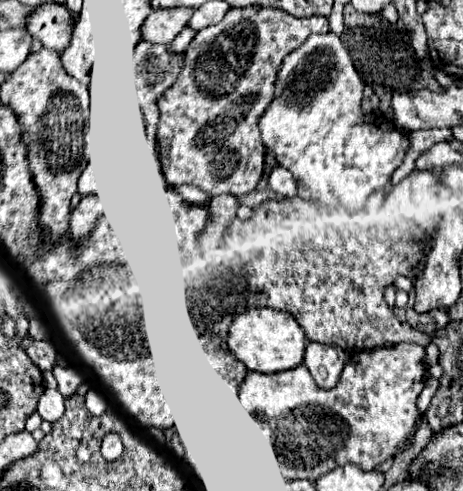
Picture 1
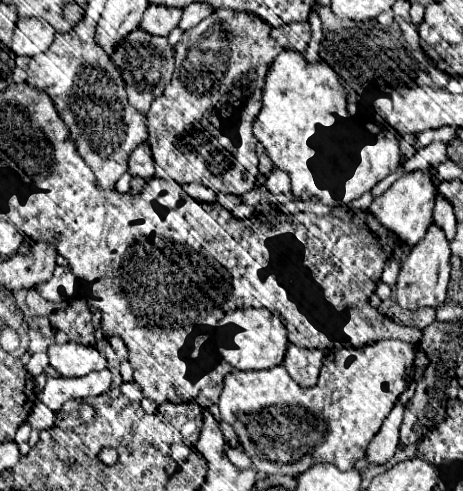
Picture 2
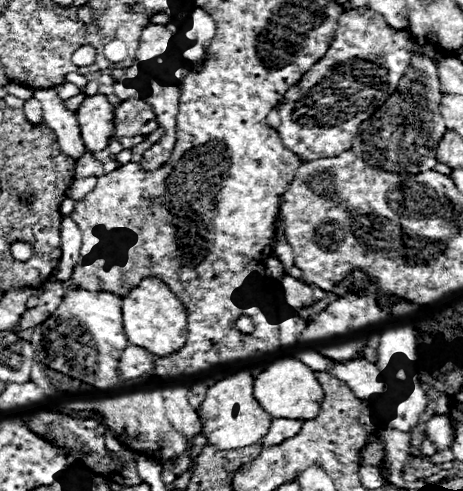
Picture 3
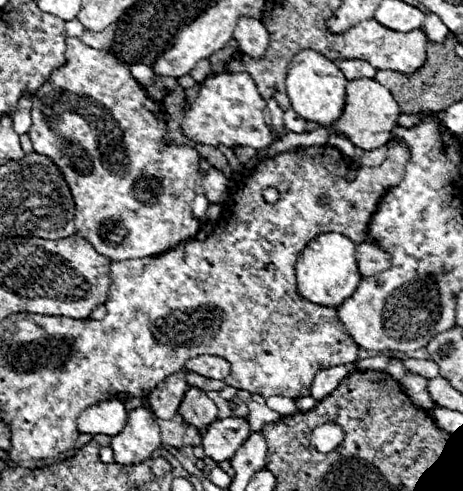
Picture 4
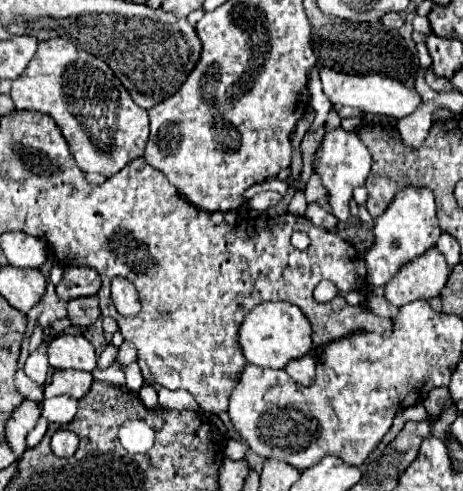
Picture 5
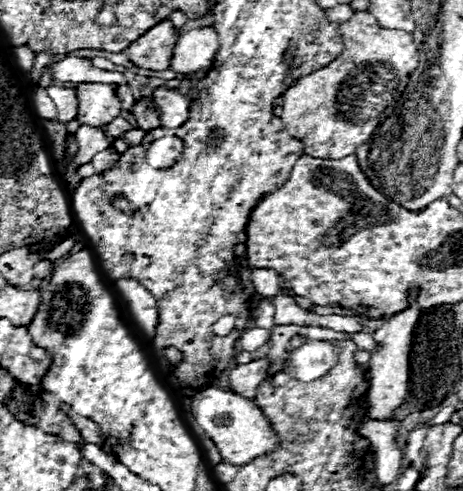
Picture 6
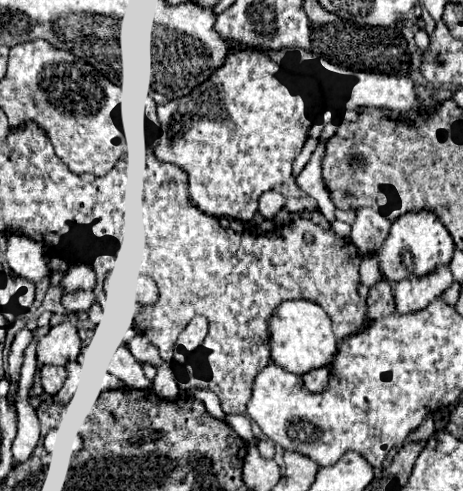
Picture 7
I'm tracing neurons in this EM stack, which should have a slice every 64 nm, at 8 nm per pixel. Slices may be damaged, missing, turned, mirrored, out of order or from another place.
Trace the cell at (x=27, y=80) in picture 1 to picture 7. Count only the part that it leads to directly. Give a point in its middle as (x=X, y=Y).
(x=88, y=121)

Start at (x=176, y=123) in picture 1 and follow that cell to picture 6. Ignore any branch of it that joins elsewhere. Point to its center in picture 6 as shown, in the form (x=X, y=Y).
(x=341, y=245)

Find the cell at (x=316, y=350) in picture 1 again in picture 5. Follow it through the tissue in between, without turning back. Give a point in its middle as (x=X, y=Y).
(x=303, y=371)

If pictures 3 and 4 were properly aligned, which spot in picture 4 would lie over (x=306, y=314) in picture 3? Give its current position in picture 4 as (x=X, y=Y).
(x=223, y=161)

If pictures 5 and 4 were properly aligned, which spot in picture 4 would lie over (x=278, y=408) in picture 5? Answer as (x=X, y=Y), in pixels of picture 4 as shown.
(x=390, y=305)

